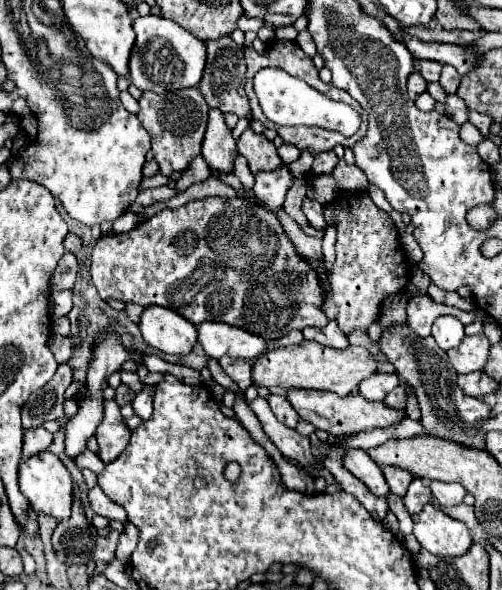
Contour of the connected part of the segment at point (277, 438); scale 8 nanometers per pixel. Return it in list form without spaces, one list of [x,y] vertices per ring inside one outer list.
[[[256,397],[254,401],[250,401],[250,409],[256,413],[256,417],[260,419],[264,431],[268,433],[268,437],[272,439],[272,443],[280,449],[280,453],[284,457],[294,459],[302,467],[318,465],[316,457],[312,455],[308,437],[300,435],[296,429],[290,429],[290,427],[282,425],[274,417],[274,413],[272,413],[272,409],[270,409],[270,405],[264,397]]]

